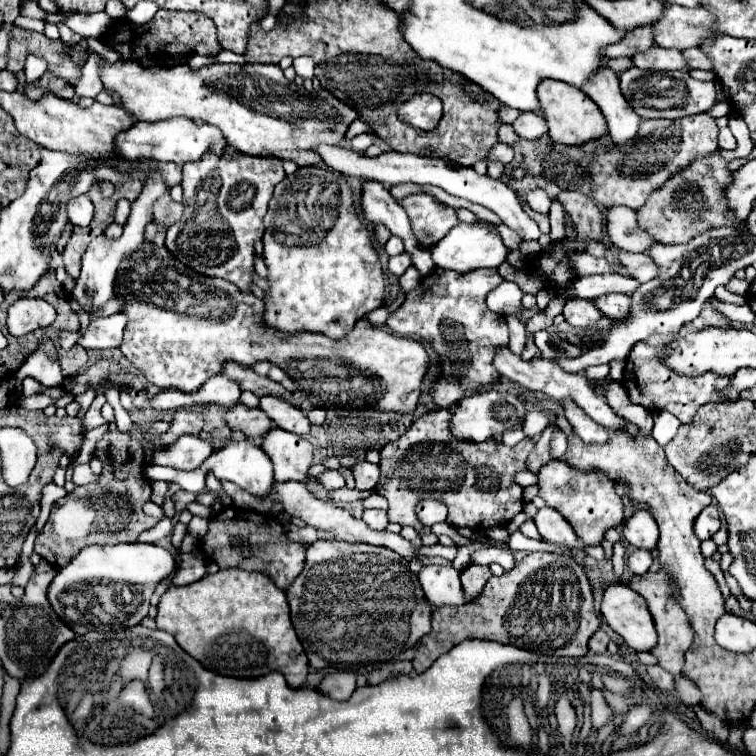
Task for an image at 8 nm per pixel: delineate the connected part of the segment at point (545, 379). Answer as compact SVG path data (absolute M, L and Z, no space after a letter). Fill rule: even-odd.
M499 351L493 359L493 365L495 369L501 373L501 377L507 377L515 383L519 383L521 387L525 387L532 392L540 392L547 397L551 397L553 401L565 401L565 399L571 399L575 401L593 421L597 421L599 425L607 427L607 431L629 431L631 435L637 435L637 433L643 433L637 425L631 425L629 421L625 421L623 417L619 417L605 401L603 395L599 395L593 385L589 383L589 379L585 375L569 375L565 371L561 371L561 367L555 363L555 361L549 361L549 359L543 359L539 357L536 361L523 361L521 357L513 355L511 351Z

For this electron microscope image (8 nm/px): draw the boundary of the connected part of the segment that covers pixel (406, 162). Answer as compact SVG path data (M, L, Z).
M319 145L317 153L323 157L323 161L345 175L355 175L355 177L365 177L371 181L379 181L383 185L395 185L395 183L417 183L417 185L437 185L445 189L451 195L469 199L473 203L479 203L487 209L491 209L495 215L501 217L501 221L517 231L521 239L539 239L541 231L537 223L523 211L517 195L513 189L509 189L503 181L493 179L489 175L479 175L473 167L461 167L455 163L449 163L447 159L431 159L431 157L421 157L421 155L411 155L411 153L399 153L399 151L387 151L381 153L379 157L371 159L367 155L355 153L353 149L343 149L343 147L329 147L329 145Z

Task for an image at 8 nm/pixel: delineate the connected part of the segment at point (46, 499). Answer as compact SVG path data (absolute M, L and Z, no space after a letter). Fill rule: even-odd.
M49 483L49 485L45 487L43 497L41 497L41 515L39 515L39 519L37 519L37 531L41 531L43 525L45 525L45 521L49 519L51 507L53 507L59 499L63 499L65 495L67 495L67 491L65 491L63 487L57 487L57 485L53 485L53 483Z

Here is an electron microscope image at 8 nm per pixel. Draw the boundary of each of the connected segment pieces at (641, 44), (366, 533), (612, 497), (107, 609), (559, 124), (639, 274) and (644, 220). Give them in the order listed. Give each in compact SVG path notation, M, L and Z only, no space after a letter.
M637 27L629 33L625 33L625 37L619 43L605 47L603 55L605 57L629 57L631 59L635 53L649 51L653 47L655 47L653 27Z
M221 481L221 487L223 491L233 499L233 503L241 509L247 509L247 511L257 511L257 513L271 513L271 507L275 503L281 503L283 505L283 511L289 513L291 517L299 517L303 519L307 525L315 527L315 529L323 529L323 531L329 531L333 533L335 539L341 539L341 541L347 541L347 543L369 543L369 545L383 545L383 547L389 547L393 549L395 553L399 553L401 557L405 557L407 561L415 559L417 555L429 555L429 557L445 557L447 561L453 561L455 555L457 555L457 547L443 547L443 545L433 545L433 547L421 547L421 549L415 549L411 547L411 543L407 539L403 539L399 533L387 533L387 531L373 531L363 519L355 519L347 509L341 509L341 507L335 507L331 501L323 501L323 499L317 499L313 493L309 493L305 489L303 483L297 483L297 481L285 481L285 483L275 483L273 485L273 491L269 491L269 495L265 495L265 499L257 499L255 495L249 495L247 491L241 491L235 483L229 483L229 481Z
M553 459L541 467L537 477L539 497L571 523L577 537L585 545L601 543L607 529L623 523L623 499L619 497L615 483L605 479L603 471L577 471L575 467L569 467L569 463Z
M117 543L117 545L89 545L77 553L65 567L57 569L53 583L49 585L47 599L59 619L75 631L75 635L85 635L89 631L119 631L139 625L147 615L149 599L157 583L175 571L175 561L171 553L163 547L149 543Z
M545 79L537 87L537 97L541 101L541 107L543 107L543 113L547 119L549 137L555 143L577 147L577 145L583 145L587 141L595 141L607 133L607 121L605 121L603 113L599 111L597 103L593 103L593 99L583 95L581 89L571 87L567 83L553 81L553 79Z
M621 253L621 265L627 267L627 273L639 283L647 283L657 277L657 263L645 253Z
M721 149L695 159L693 163L689 163L689 167L683 167L681 171L677 171L677 175L671 175L649 195L647 203L637 211L639 225L657 243L665 245L689 243L693 235L699 235L701 231L709 231L713 227L737 227L745 231L747 221L737 223L737 219L731 219L733 211L729 211L729 203L725 203L725 187L729 187L729 179L733 179L733 171L723 159Z

